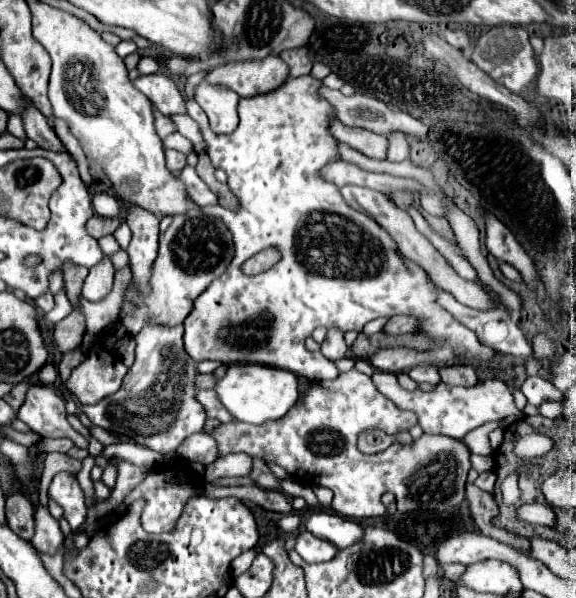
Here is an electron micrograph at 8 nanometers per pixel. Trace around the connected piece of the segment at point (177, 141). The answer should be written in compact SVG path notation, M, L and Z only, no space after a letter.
M179 132L173 134L173 136L167 136L167 138L163 140L163 146L165 146L165 148L179 150L179 152L183 152L183 154L191 154L191 152L195 152L195 150L193 150L193 144L191 144L185 136L181 136Z

